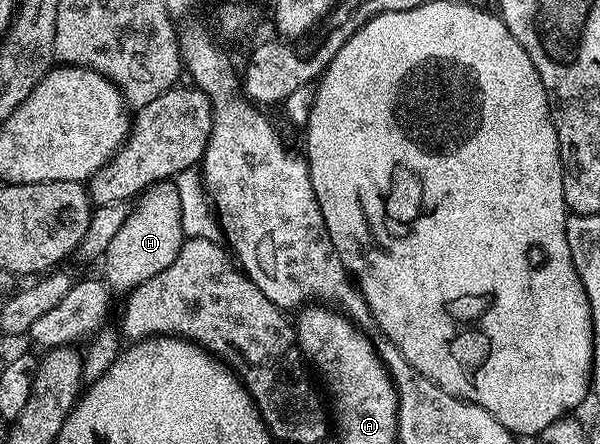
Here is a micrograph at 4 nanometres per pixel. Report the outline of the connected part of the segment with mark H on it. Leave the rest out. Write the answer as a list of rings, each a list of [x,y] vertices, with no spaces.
[[[155,187],[148,190],[139,200],[139,205],[135,205],[130,216],[127,217],[125,223],[121,225],[121,230],[117,231],[116,235],[113,235],[113,239],[110,240],[109,247],[103,251],[103,258],[105,257],[105,275],[103,275],[106,284],[114,291],[121,291],[121,293],[130,292],[136,286],[140,285],[145,279],[151,278],[153,275],[159,274],[169,267],[170,263],[173,263],[174,259],[177,257],[180,251],[180,247],[183,245],[185,240],[185,234],[183,228],[181,227],[181,211],[180,211],[180,195],[176,188],[171,187],[171,189],[159,189],[163,187]]]

